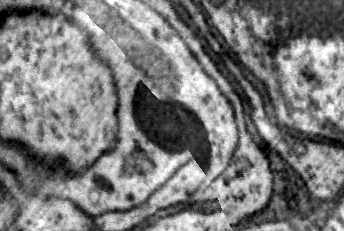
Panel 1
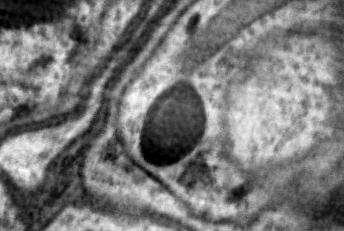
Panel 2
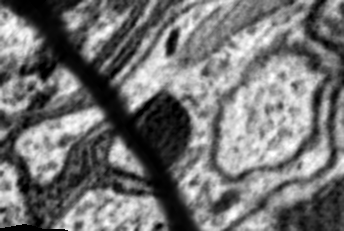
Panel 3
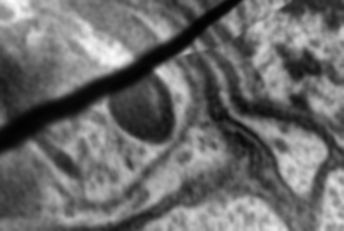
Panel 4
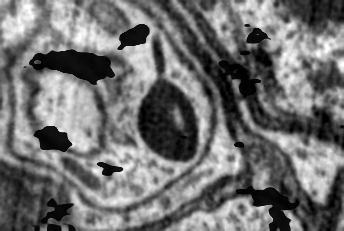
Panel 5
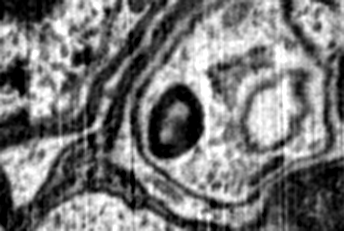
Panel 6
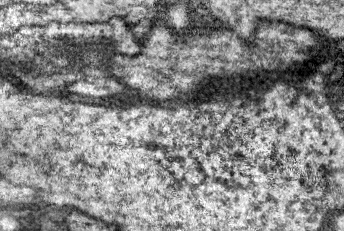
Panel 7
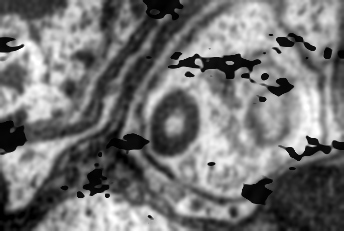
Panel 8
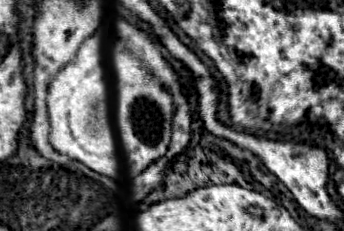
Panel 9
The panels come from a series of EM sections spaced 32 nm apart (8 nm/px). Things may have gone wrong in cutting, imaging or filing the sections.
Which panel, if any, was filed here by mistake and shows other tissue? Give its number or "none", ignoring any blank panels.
7

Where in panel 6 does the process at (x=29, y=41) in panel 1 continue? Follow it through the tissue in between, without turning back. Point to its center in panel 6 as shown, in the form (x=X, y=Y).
(x=273, y=110)

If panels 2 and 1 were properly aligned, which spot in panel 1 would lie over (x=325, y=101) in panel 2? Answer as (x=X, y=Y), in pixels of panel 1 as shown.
(x=11, y=88)

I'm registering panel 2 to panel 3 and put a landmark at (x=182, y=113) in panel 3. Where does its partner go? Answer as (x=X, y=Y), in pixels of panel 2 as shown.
(x=199, y=101)

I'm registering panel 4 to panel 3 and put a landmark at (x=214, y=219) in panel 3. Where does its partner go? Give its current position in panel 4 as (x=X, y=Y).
(x=82, y=190)

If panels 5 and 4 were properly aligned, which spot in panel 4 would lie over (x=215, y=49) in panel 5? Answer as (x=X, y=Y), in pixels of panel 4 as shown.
(x=217, y=33)

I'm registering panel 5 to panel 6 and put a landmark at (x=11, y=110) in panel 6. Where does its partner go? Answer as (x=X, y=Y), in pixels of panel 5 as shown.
(x=332, y=110)

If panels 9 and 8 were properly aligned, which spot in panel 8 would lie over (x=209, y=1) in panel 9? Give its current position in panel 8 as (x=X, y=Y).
(x=116, y=2)

